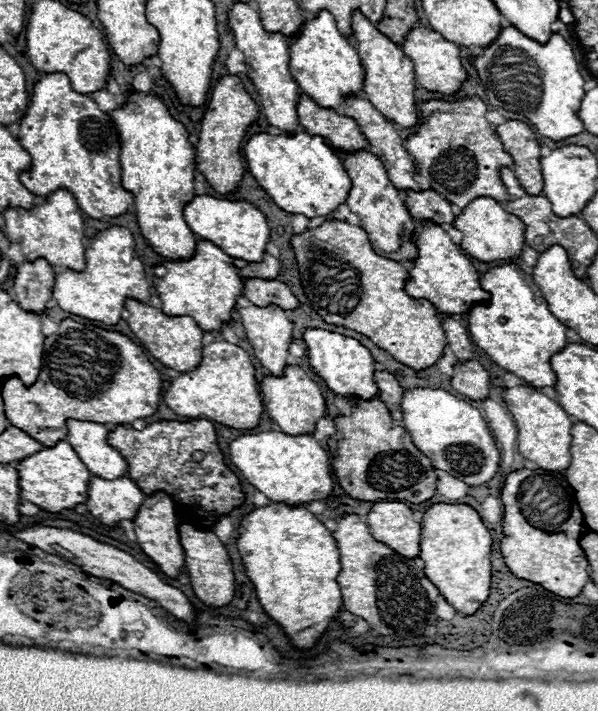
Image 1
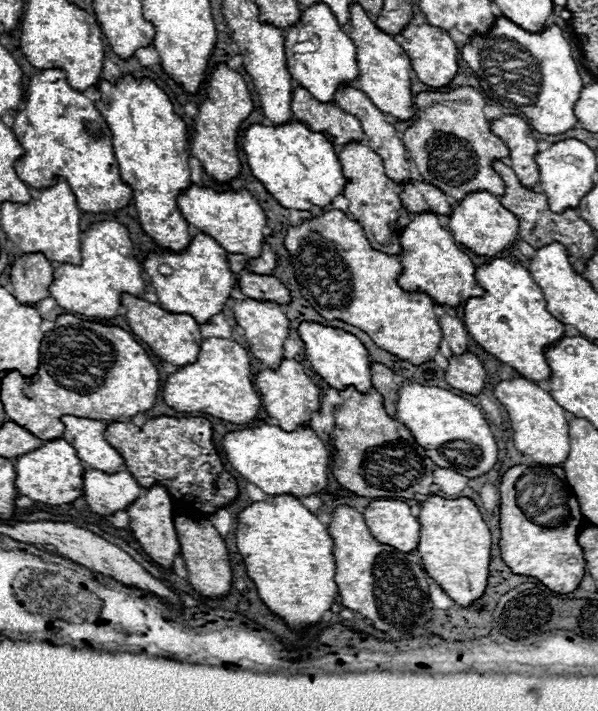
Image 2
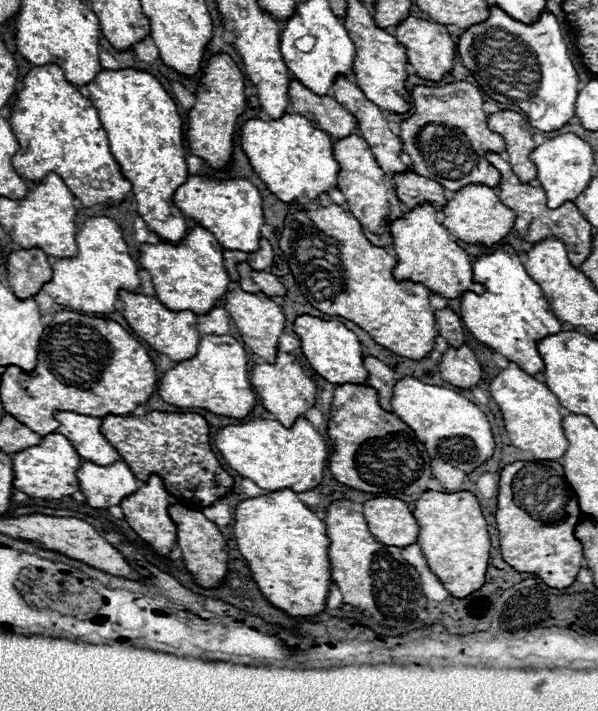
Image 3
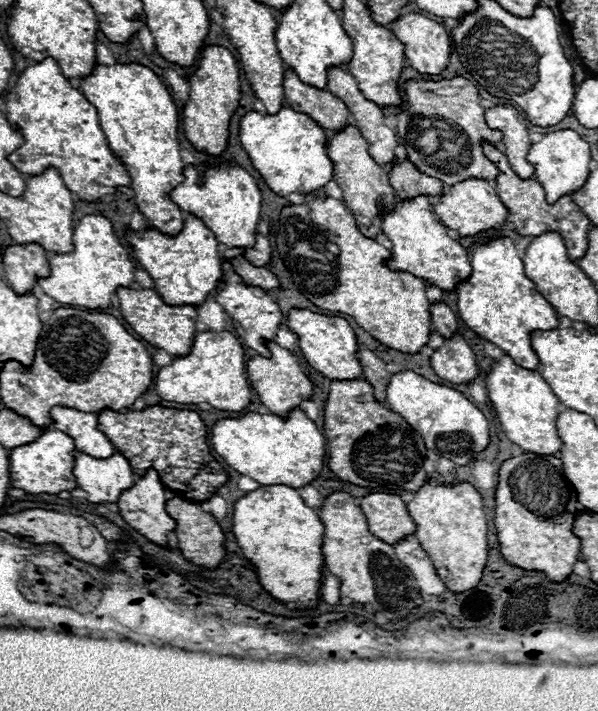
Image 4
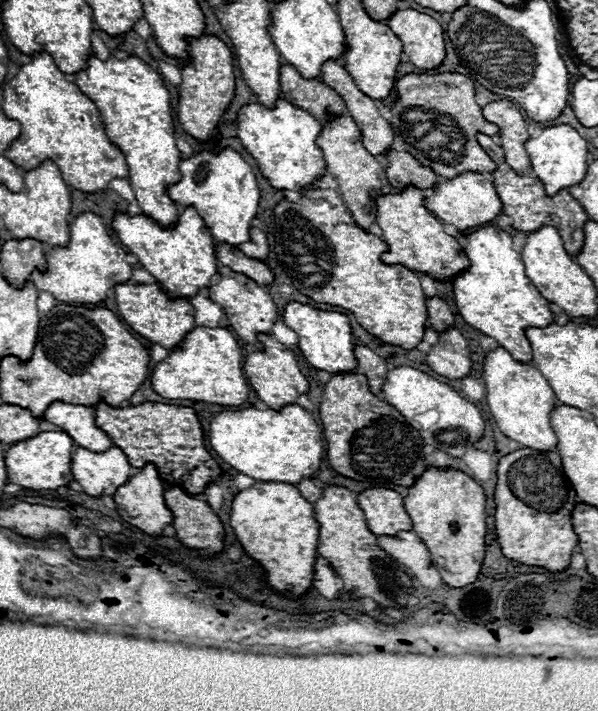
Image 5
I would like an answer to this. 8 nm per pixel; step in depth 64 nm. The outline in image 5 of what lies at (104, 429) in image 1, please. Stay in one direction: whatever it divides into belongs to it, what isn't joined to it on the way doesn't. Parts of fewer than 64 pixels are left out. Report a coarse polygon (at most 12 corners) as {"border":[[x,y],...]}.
{"border":[[58,400],[44,420],[68,432],[78,446],[112,446],[88,406]]}

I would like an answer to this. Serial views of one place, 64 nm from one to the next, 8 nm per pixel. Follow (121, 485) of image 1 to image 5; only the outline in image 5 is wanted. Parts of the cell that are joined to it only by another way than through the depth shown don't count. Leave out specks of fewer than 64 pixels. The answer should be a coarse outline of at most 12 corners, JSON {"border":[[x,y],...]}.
{"border":[[74,444],[72,476],[90,496],[112,496],[132,476],[114,444],[90,452]]}

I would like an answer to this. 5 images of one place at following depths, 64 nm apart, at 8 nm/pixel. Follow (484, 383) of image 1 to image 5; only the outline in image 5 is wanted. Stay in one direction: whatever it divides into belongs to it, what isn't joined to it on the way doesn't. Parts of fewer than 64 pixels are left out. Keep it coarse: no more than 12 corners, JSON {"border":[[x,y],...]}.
{"border":[[460,330],[440,332],[426,364],[450,380],[468,376],[470,350]]}

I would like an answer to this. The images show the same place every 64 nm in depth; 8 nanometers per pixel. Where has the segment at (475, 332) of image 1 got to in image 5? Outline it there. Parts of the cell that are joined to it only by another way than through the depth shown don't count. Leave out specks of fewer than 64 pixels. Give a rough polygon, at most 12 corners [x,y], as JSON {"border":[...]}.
{"border":[[510,234],[464,238],[460,316],[532,362],[528,324],[554,320]]}

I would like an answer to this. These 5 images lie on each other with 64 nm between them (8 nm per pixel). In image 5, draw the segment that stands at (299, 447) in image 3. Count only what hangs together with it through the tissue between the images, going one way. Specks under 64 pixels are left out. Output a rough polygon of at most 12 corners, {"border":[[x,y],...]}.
{"border":[[298,404],[210,420],[212,450],[254,480],[320,468],[322,428]]}

